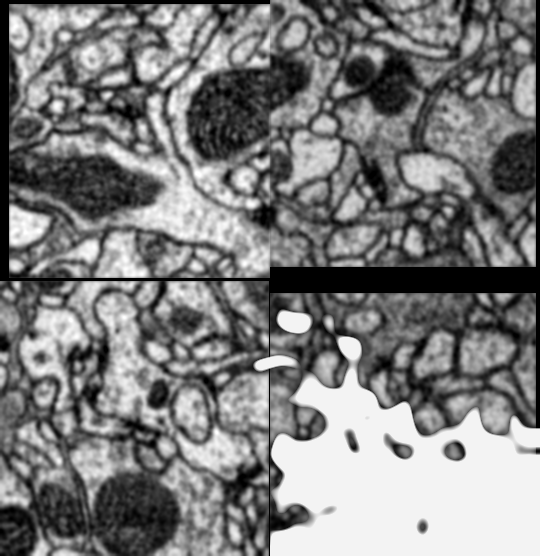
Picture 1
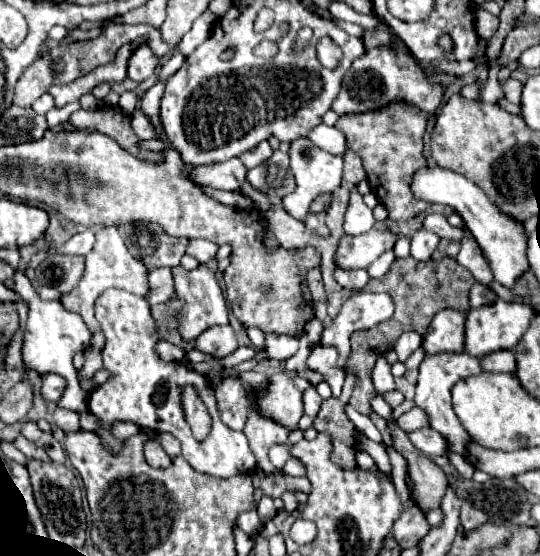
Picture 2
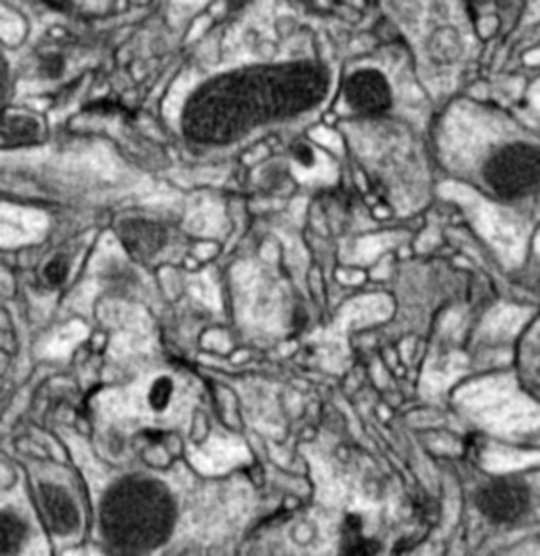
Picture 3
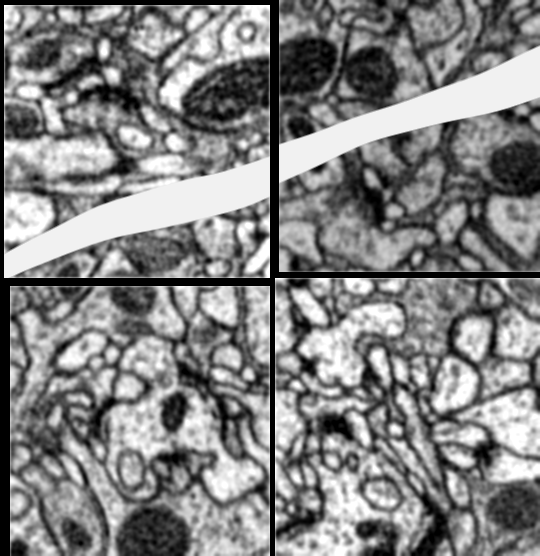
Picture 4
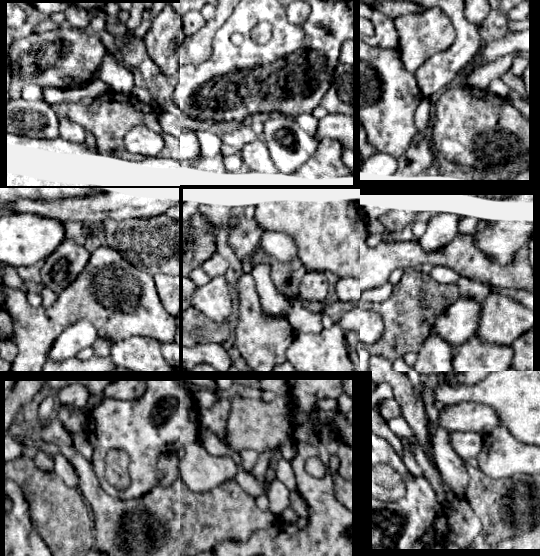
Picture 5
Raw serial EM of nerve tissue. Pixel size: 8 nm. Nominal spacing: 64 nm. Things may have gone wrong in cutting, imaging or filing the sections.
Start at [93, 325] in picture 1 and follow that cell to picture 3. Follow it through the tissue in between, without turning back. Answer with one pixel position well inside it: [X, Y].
[111, 268]

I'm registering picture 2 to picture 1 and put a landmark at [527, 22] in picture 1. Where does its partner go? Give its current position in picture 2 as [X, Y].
[532, 34]

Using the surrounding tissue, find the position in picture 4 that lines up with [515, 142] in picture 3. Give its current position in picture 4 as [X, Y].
[526, 143]

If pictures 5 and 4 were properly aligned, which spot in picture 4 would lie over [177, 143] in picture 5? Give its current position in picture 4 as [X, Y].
[166, 139]

